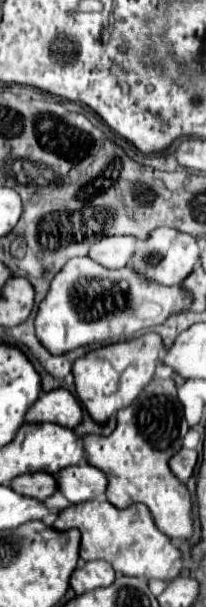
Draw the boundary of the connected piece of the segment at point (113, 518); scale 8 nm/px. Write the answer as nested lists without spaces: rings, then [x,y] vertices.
[[[86,500],[82,504],[72,504],[66,510],[58,512],[54,524],[56,530],[68,530],[78,528],[82,532],[80,542],[80,558],[90,560],[106,560],[112,564],[116,572],[122,572],[126,576],[146,576],[148,580],[158,578],[164,582],[170,582],[178,578],[180,564],[180,550],[174,546],[174,542],[162,534],[148,508],[144,504],[134,504],[132,508],[114,508],[108,500]]]

